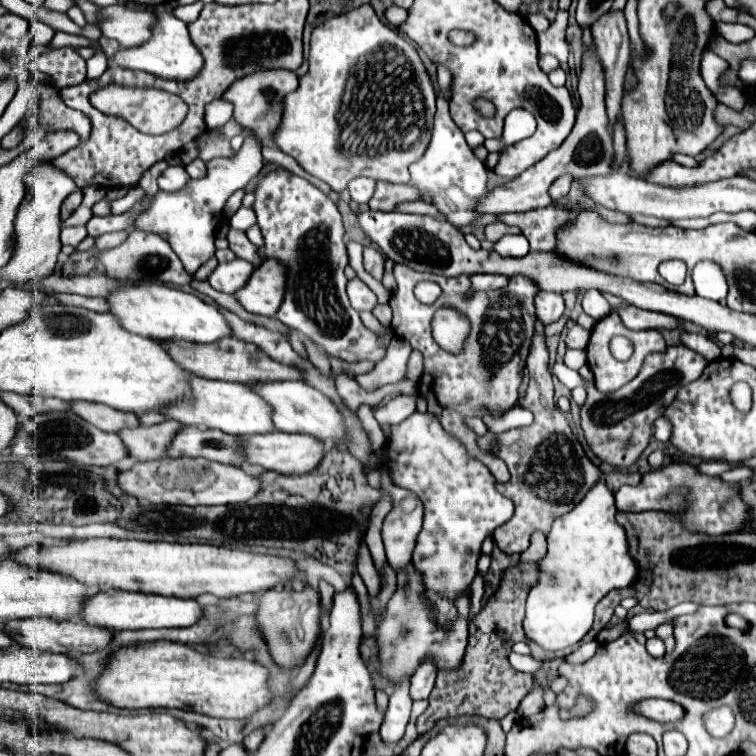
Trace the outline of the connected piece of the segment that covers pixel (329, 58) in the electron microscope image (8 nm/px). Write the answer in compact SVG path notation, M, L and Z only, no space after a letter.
M366 4L366 6L354 8L354 10L346 12L346 14L340 14L336 18L330 18L324 24L316 26L314 32L312 32L312 40L310 40L308 62L310 62L310 68L300 78L298 90L284 98L284 118L282 118L282 124L278 128L278 132L276 132L276 138L274 138L276 146L282 152L290 154L308 174L324 180L336 194L340 194L346 188L346 184L352 178L358 178L358 176L368 176L368 178L374 178L374 180L386 180L386 182L394 182L394 184L408 184L410 182L408 166L412 162L416 162L426 152L428 142L430 142L430 134L432 134L432 120L434 120L434 112L436 112L436 92L434 92L430 74L428 74L424 62L420 60L414 44L408 42L406 38L402 38L396 30L382 24L378 20L376 12L372 10L372 6Z

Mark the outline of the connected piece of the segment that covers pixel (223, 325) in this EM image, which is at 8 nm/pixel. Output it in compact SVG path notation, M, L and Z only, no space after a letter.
M142 284L142 286L122 286L120 290L112 292L108 296L110 302L110 312L120 320L120 324L124 328L128 328L128 332L132 334L140 334L144 338L152 338L152 340L186 340L186 342L194 342L194 344L212 344L214 340L222 340L232 336L230 324L226 322L226 318L220 314L218 306L214 304L206 304L204 300L200 300L194 294L188 294L184 290L166 286L166 284Z

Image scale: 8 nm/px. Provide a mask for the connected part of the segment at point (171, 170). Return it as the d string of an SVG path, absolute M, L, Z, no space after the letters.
M176 164L176 166L168 166L162 172L162 176L158 178L158 186L160 186L160 190L180 190L186 186L188 180L190 180L190 176L186 174L184 166Z

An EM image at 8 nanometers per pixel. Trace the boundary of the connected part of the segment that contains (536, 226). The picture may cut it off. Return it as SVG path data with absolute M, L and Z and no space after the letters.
M548 206L520 214L502 214L500 220L510 226L518 226L528 238L530 250L556 250L556 236L574 220L574 214L574 210Z

